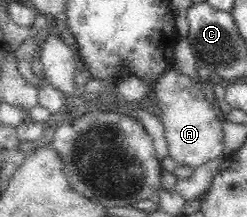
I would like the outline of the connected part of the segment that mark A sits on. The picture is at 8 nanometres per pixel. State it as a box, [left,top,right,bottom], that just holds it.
[153,67,224,169]

